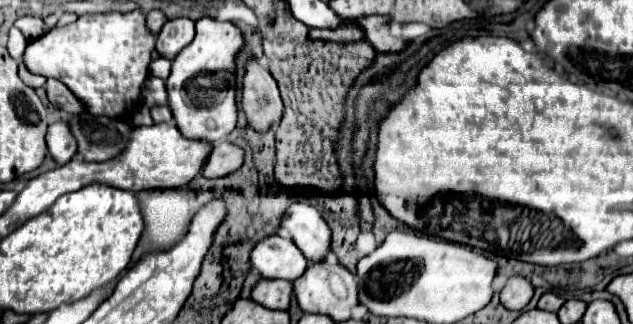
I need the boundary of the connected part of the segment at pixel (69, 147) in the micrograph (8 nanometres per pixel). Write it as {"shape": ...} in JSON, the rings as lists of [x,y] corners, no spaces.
{"shape":[[[58,120],[54,124],[48,126],[48,134],[46,134],[46,142],[48,142],[48,152],[50,156],[56,160],[56,164],[66,164],[72,160],[72,156],[76,154],[78,146],[76,146],[76,138],[70,132],[70,124],[64,120]]]}

